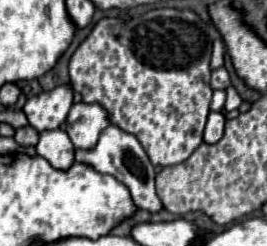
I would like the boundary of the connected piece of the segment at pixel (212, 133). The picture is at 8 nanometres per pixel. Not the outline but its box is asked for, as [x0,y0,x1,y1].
[204,111,224,143]

